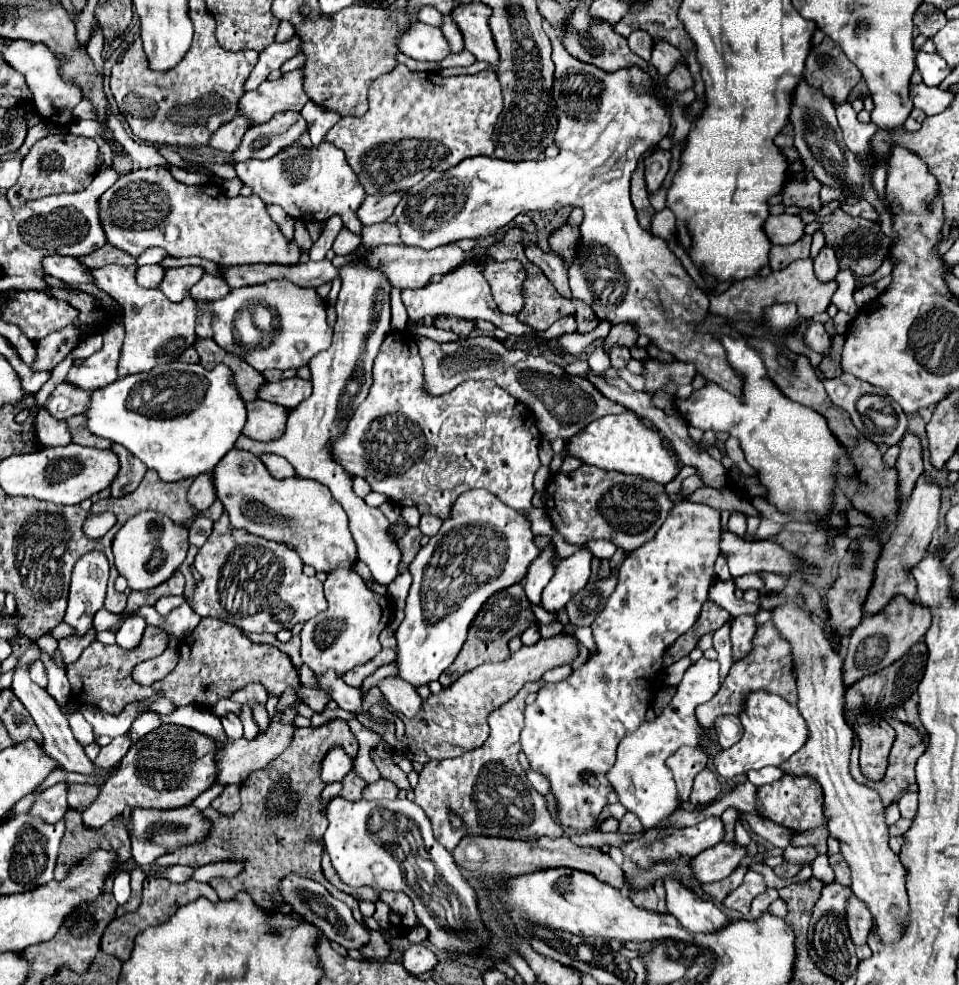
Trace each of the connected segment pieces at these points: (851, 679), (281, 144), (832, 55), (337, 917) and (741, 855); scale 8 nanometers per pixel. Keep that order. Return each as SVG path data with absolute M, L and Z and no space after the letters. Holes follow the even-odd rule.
M897 595L883 611L867 617L861 621L861 625L849 635L849 645L847 645L847 655L845 655L845 667L843 667L843 683L845 687L853 685L855 681L859 681L861 677L869 675L869 673L877 673L879 669L891 665L893 661L897 661L901 655L905 655L909 651L911 645L915 645L929 629L931 625L931 611L925 607L925 605L919 605L919 603L913 603L913 601L907 601L907 597L903 595ZM871 635L885 635L887 641L889 641L889 649L883 657L883 661L879 661L877 665L871 665L871 667L859 667L857 661L855 661L855 655L857 655L857 647Z
M297 111L277 113L271 121L263 125L253 125L239 149L233 153L235 161L247 161L247 159L269 159L271 155L277 155L279 151L291 147L301 139L303 133L309 131L309 123L305 117Z
M829 37L811 49L803 77L807 77L815 89L827 93L835 105L847 101L851 89L861 81L859 69Z
M295 873L295 875L285 877L283 881L279 881L279 893L281 893L283 901L287 905L291 905L293 913L299 913L299 917L309 921L317 929L321 929L329 941L335 941L335 943L343 945L345 949L349 949L349 951L355 951L355 949L359 949L361 945L365 945L369 941L367 931L353 919L351 909L345 903L337 901L321 883L311 881L307 877L299 877Z
M723 841L699 853L691 861L691 865L695 869L695 877L701 883L715 883L729 877L745 857L747 857L747 847Z

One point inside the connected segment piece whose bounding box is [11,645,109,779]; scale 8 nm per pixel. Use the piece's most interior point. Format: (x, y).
(59, 742)

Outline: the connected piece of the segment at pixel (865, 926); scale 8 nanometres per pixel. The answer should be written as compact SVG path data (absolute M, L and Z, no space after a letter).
M853 895L849 905L847 905L847 925L849 925L849 933L855 945L865 945L869 935L871 935L871 913L867 911L867 907Z

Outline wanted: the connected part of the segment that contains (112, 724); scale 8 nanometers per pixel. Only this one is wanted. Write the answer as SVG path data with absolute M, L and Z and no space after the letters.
M159 691L155 695L151 695L149 699L141 701L141 703L129 703L125 707L123 713L119 715L109 715L109 713L103 713L101 709L93 707L93 705L81 705L81 713L87 721L91 721L93 725L93 733L95 735L109 735L109 737L119 737L123 733L129 731L133 719L137 719L143 711L149 709L149 705L153 705L155 701L163 699L165 695Z

